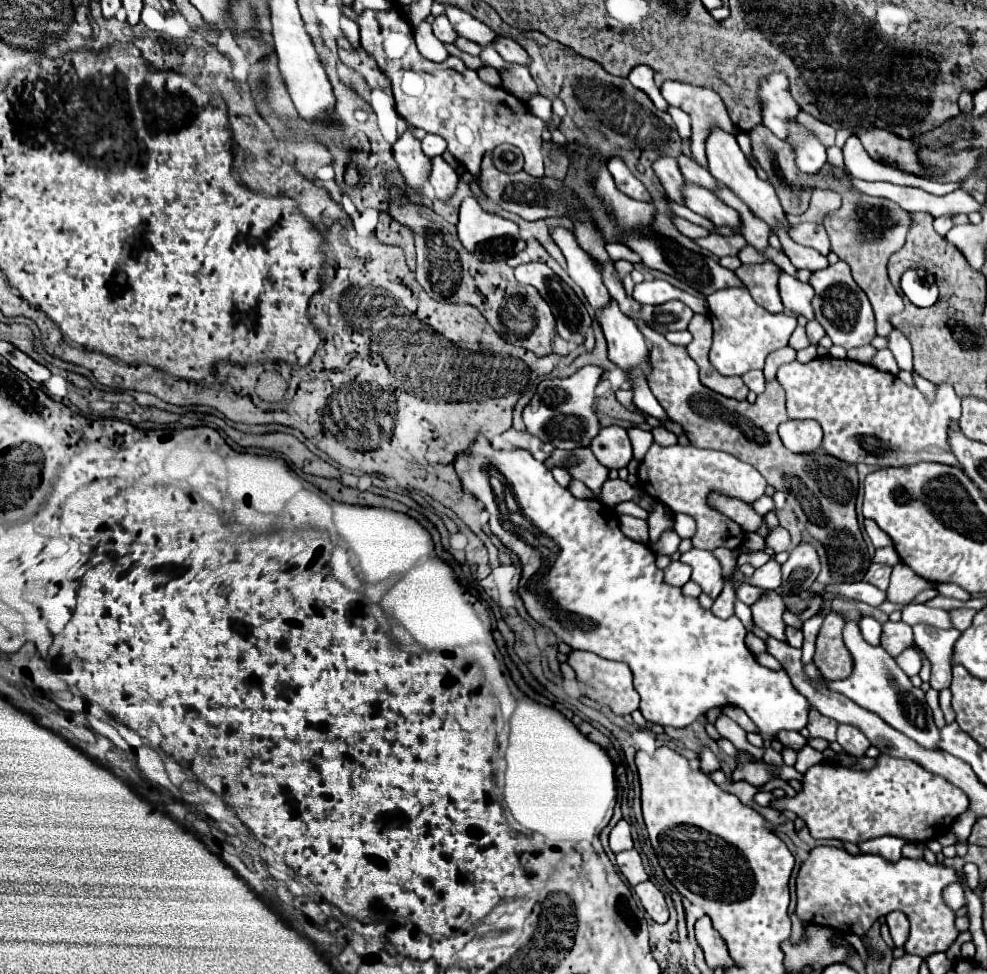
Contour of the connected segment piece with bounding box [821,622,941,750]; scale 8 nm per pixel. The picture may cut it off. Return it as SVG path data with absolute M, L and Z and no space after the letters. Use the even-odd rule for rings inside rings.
M847 622L845 624L843 638L845 638L845 646L849 648L849 652L853 656L853 674L847 680L829 682L829 680L823 678L821 682L829 690L837 690L837 692L845 694L847 698L851 698L861 708L865 708L869 712L875 712L889 726L893 726L895 730L903 732L905 736L909 736L911 740L915 740L923 748L941 750L939 748L939 728L935 726L931 708L925 702L925 692L911 684L909 676L897 666L897 662L887 652L883 652L881 646L867 644L863 640L863 636L859 632L859 626L855 622Z

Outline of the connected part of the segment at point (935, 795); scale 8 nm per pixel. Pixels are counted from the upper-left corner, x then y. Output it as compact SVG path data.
M881 754L877 766L867 772L849 770L835 762L819 762L803 774L801 792L793 798L783 796L771 802L771 808L793 810L805 820L813 838L835 838L841 842L861 844L885 834L895 834L905 842L925 842L943 836L953 820L969 806L967 796L943 780L903 758Z

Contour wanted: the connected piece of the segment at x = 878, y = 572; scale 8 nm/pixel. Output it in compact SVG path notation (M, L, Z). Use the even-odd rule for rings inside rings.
M871 564L869 570L867 570L867 574L865 574L865 580L885 592L889 588L889 576L891 576L891 568L889 566Z

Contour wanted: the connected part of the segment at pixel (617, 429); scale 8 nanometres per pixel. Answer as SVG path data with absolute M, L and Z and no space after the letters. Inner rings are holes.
M611 424L599 430L595 440L591 440L591 450L595 458L607 468L625 468L633 458L633 446L625 428Z

